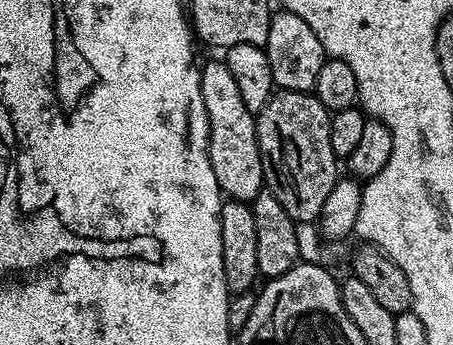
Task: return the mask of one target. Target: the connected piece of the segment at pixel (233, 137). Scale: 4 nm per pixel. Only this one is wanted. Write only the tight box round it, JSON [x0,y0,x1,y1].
[203,61,267,201]

